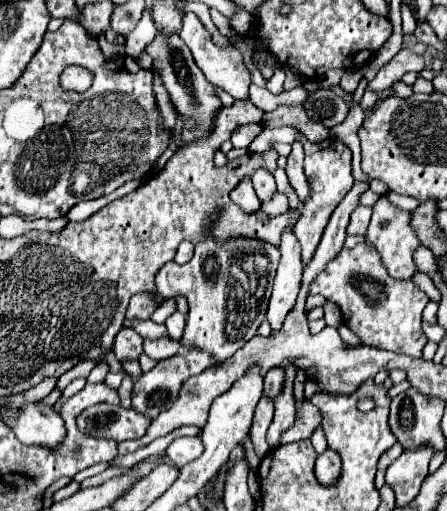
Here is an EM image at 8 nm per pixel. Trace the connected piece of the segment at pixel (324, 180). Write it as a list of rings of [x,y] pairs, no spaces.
[[[301,137],[301,143],[305,147],[305,175],[311,185],[311,199],[303,201],[301,209],[301,219],[297,221],[295,237],[301,245],[301,263],[307,267],[307,263],[313,259],[315,249],[323,237],[323,227],[327,225],[327,219],[331,217],[331,211],[339,205],[339,199],[347,195],[353,187],[353,177],[351,177],[351,149],[347,149],[341,141],[329,137],[321,143],[309,143],[305,137]]]

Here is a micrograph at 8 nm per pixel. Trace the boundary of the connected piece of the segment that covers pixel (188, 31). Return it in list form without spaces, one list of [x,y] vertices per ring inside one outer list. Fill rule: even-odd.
[[[185,13],[183,15],[183,25],[181,25],[181,29],[177,33],[187,43],[187,47],[191,49],[195,63],[199,65],[199,69],[203,71],[203,75],[207,77],[209,83],[225,89],[235,99],[249,99],[247,89],[251,85],[251,75],[249,75],[249,69],[243,63],[243,55],[235,47],[227,47],[227,49],[217,47],[211,41],[209,31],[203,27],[203,23],[199,21],[199,17],[195,13]]]

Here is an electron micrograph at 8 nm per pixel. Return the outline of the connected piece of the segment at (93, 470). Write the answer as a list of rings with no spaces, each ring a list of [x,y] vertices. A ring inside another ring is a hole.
[[[97,463],[97,465],[93,465],[93,467],[89,467],[89,469],[83,469],[83,471],[79,471],[75,477],[73,477],[73,481],[77,481],[77,483],[81,483],[83,479],[87,479],[87,477],[93,477],[93,475],[97,475],[97,473],[101,473],[101,471],[105,471],[109,465],[107,463]]]

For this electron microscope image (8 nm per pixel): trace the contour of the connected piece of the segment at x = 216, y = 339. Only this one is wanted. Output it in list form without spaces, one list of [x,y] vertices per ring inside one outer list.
[[[205,239],[195,245],[194,254],[185,265],[165,263],[155,275],[155,287],[157,291],[165,287],[165,297],[181,295],[189,301],[189,319],[181,347],[207,351],[217,363],[225,363],[257,333],[265,319],[279,249],[251,239],[231,239],[227,243]]]

